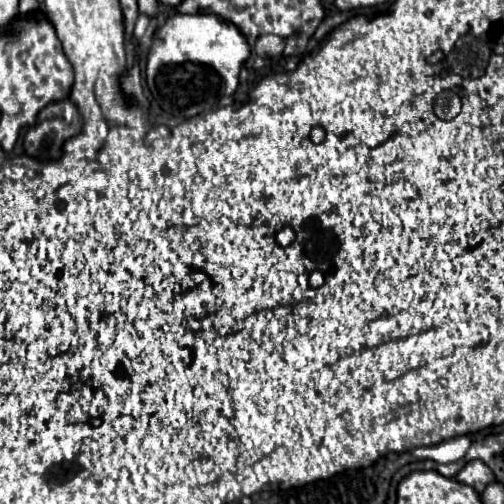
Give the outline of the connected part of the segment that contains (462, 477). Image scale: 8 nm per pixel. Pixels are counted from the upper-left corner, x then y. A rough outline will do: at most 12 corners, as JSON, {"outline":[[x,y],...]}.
{"outline":[[471,461],[459,471],[457,481],[481,495],[493,471],[481,461]]}

